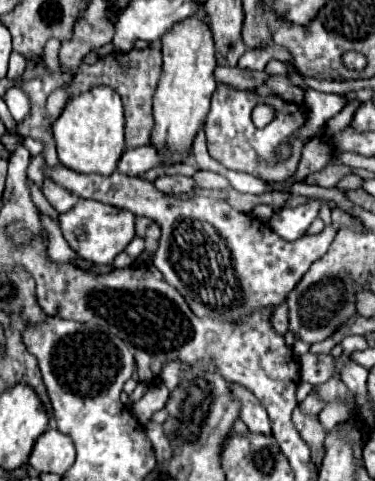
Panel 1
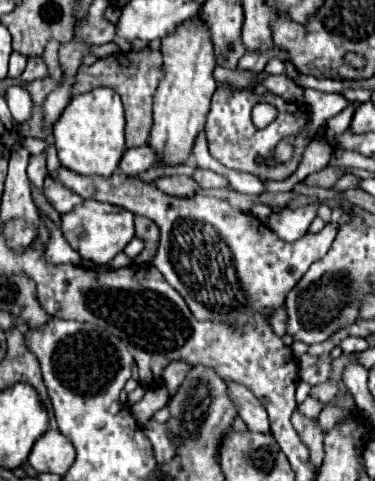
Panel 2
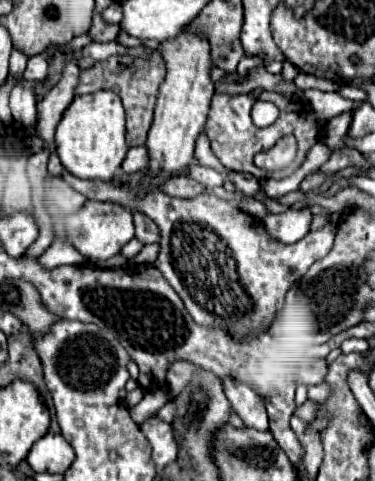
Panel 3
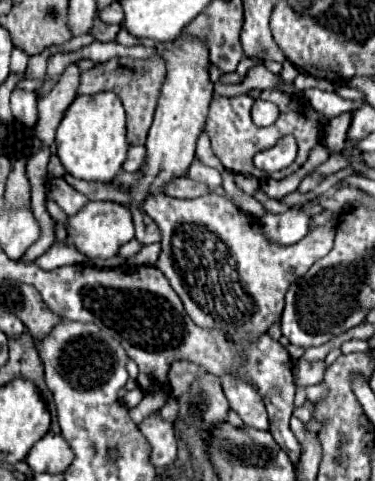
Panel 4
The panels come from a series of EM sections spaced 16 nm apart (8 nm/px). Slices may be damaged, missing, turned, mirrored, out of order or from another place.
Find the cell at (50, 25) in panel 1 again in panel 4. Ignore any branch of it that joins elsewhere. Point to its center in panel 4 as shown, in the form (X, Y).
(39, 15)

